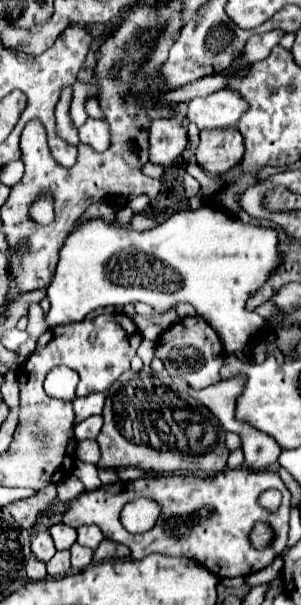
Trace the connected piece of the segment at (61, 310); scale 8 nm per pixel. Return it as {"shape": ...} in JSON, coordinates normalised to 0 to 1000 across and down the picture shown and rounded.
{"shape":[[[429,339],[382,342],[382,369],[362,369],[349,362],[296,362],[269,369],[216,395],[183,458],[153,479],[153,489],[169,501],[156,517],[163,540],[276,531],[289,517],[329,511],[336,504],[468,498],[508,511],[508,517],[495,522],[458,519],[432,522],[468,550],[495,537],[535,540],[535,521],[575,514],[595,501],[635,501],[654,511],[654,517],[674,527],[688,527],[688,534],[701,534],[701,540],[728,550],[748,580],[774,583],[814,577],[880,540],[880,527],[860,524],[854,517],[821,514],[814,501],[940,435],[920,382],[874,372],[807,369],[781,355],[754,355],[754,349],[741,349],[734,342],[608,345],[575,352],[555,365],[528,369],[522,375],[468,385],[429,379],[442,355],[449,349]]]}

